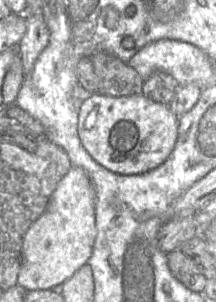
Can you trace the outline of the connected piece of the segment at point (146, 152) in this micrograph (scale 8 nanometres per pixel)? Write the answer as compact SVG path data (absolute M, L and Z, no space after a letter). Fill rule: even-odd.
M99 93L90 95L80 106L78 134L89 155L106 169L122 175L148 172L161 165L175 147L179 118L169 105L154 102L143 94L109 96Z

